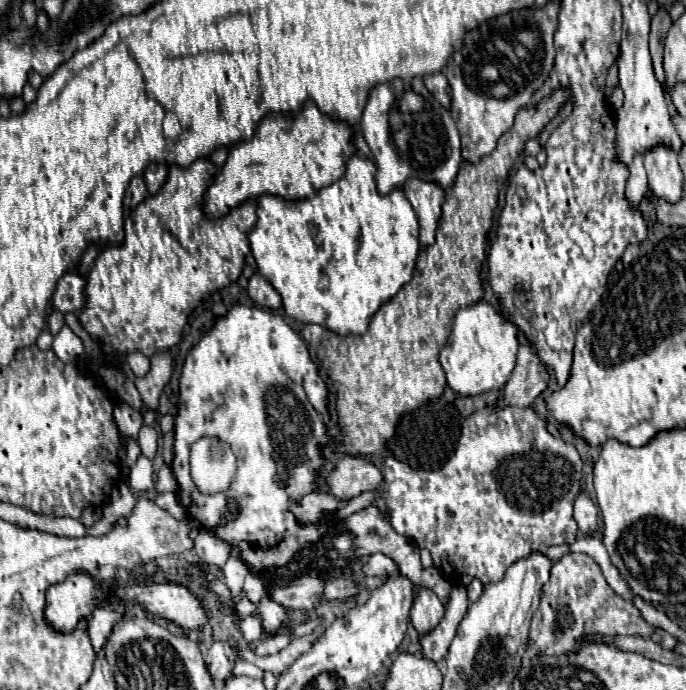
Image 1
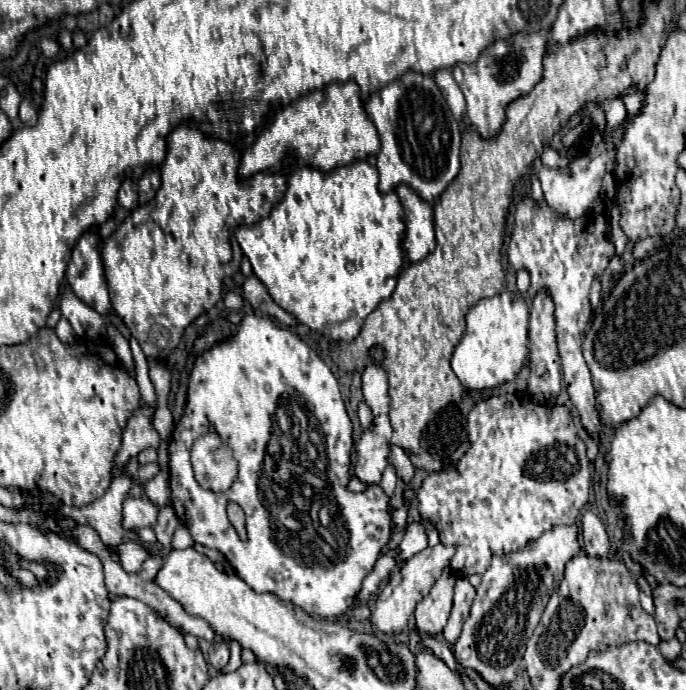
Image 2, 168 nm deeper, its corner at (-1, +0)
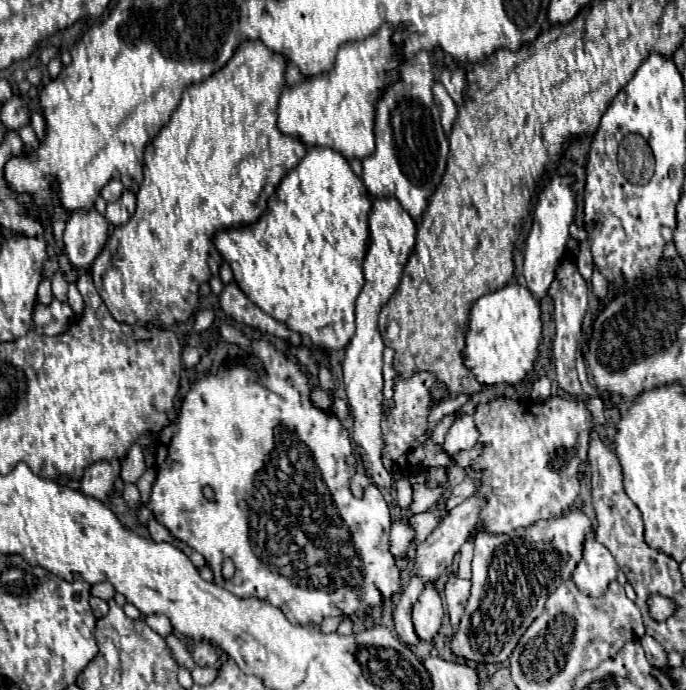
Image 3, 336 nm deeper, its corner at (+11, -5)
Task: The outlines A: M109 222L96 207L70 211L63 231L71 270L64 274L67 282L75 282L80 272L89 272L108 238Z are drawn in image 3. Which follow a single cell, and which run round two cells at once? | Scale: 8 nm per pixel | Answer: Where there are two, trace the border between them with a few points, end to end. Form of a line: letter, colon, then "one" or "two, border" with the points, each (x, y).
A: one

